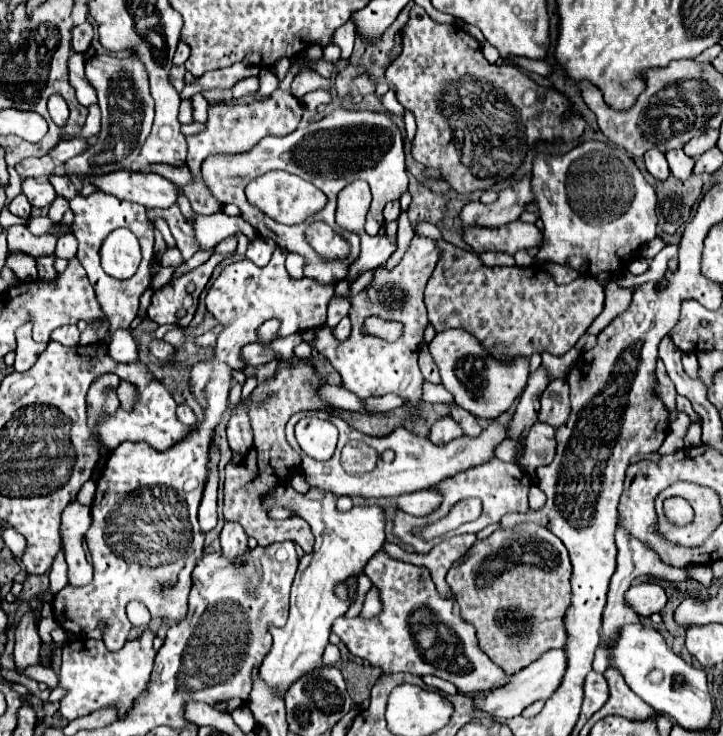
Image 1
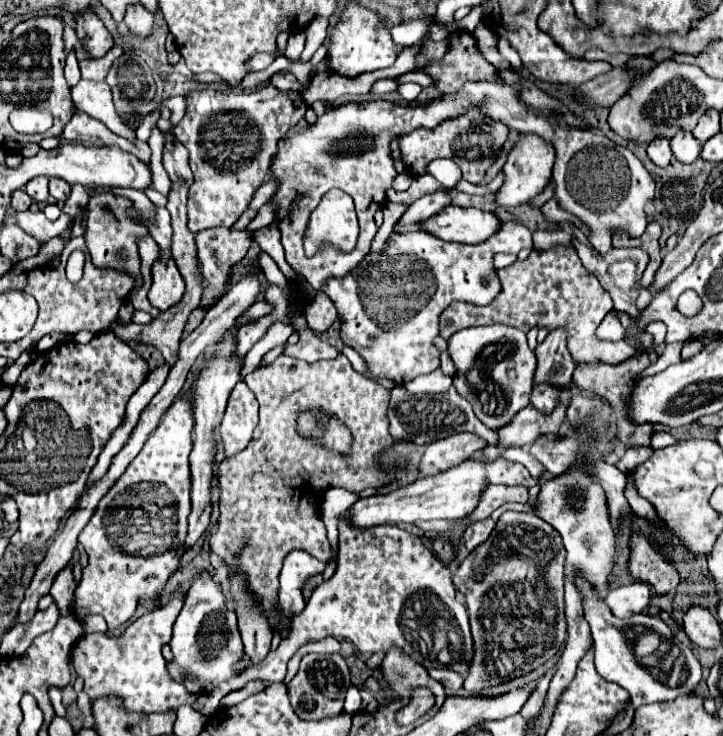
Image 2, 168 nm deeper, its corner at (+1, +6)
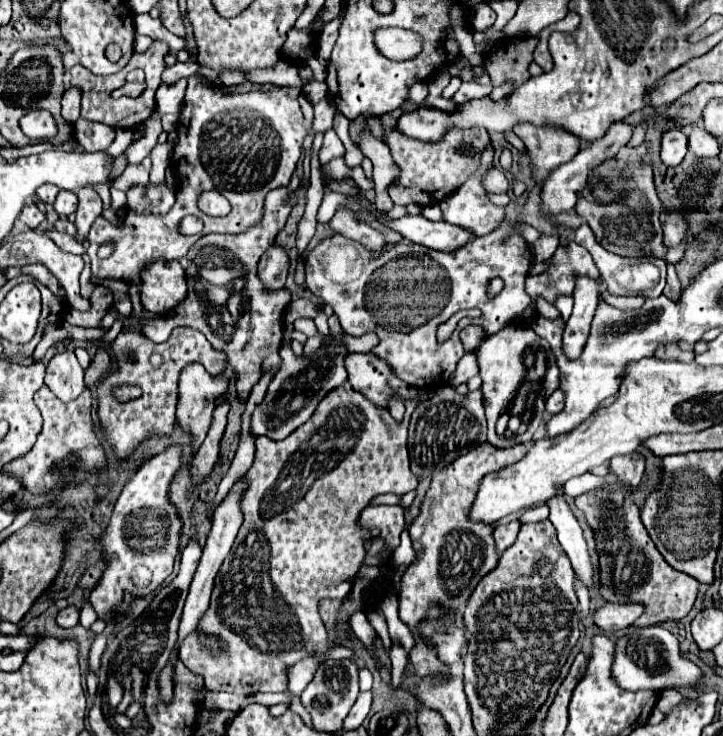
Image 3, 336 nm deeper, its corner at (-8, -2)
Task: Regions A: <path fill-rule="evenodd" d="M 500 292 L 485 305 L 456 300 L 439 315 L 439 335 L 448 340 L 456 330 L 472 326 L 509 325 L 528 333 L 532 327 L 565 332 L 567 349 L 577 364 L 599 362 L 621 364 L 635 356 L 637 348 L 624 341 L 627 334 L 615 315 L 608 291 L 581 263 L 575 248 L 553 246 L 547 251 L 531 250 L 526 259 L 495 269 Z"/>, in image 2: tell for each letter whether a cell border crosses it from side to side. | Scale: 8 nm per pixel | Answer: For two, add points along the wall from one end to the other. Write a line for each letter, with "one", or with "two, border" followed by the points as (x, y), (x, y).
A: two, border (613, 310), (596, 326), (594, 334), (604, 340), (623, 341)

